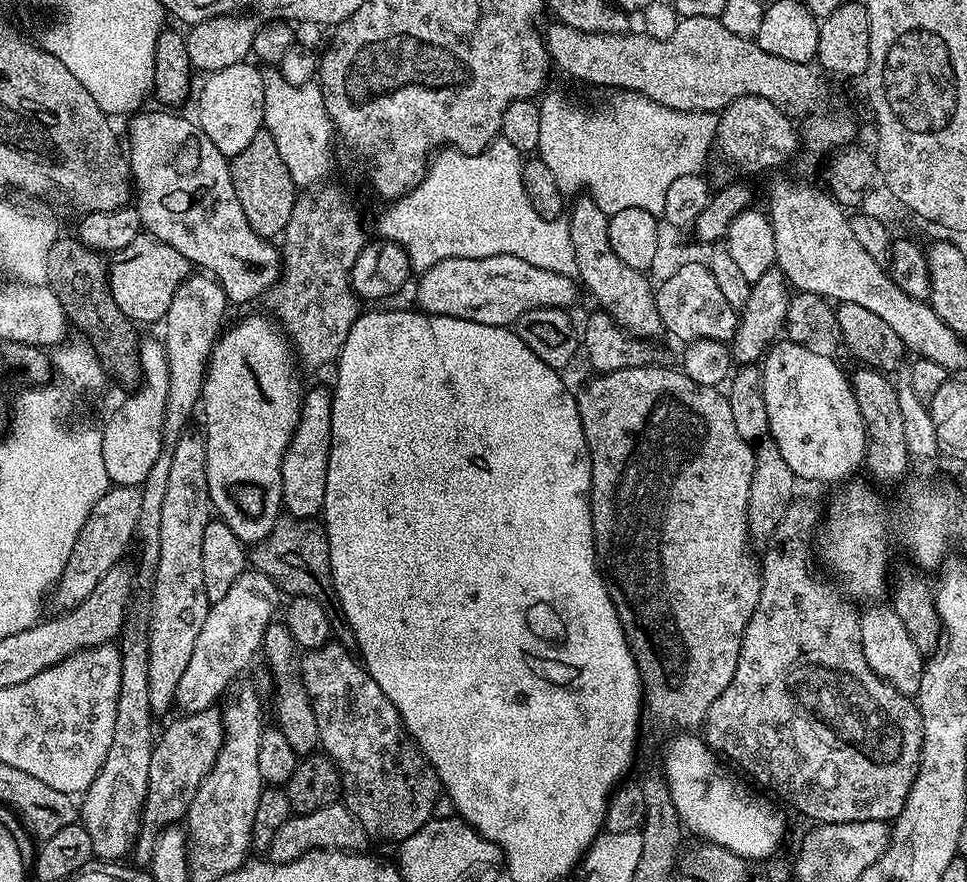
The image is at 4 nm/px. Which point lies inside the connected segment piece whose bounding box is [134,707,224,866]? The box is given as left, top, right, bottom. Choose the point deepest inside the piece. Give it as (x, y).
(181, 757)

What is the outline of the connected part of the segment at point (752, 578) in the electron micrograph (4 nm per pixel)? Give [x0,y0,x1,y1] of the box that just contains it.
[576,368,761,730]

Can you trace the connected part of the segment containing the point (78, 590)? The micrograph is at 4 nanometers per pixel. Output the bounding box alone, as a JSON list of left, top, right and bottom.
[54,486,140,609]

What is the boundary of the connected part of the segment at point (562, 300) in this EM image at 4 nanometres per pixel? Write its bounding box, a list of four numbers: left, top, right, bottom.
[416,256,578,326]

